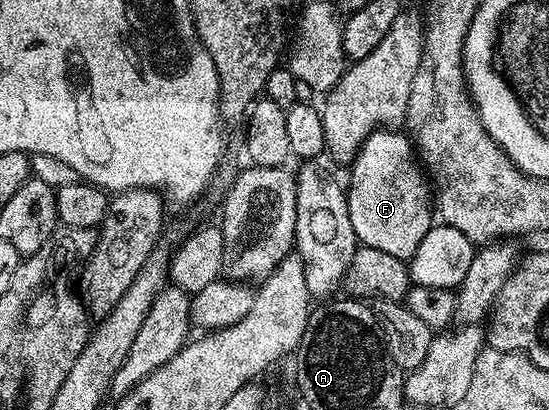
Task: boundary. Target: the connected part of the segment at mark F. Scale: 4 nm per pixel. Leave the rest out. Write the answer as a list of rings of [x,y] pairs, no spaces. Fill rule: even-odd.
[[[379,129],[362,142],[354,162],[349,164],[350,185],[345,188],[348,215],[355,230],[357,242],[364,247],[392,253],[392,257],[409,260],[420,249],[420,241],[432,226],[432,191],[427,176],[416,158],[416,148],[409,138],[398,129]]]

